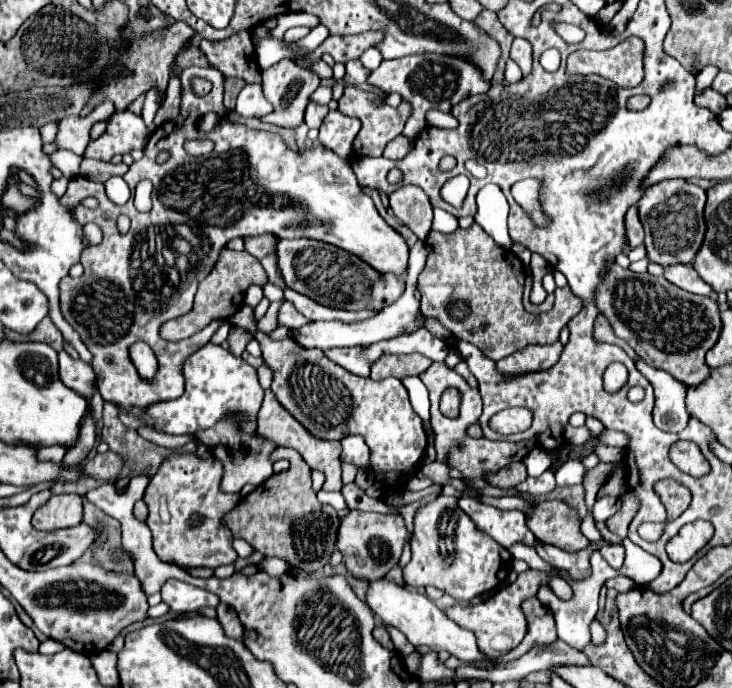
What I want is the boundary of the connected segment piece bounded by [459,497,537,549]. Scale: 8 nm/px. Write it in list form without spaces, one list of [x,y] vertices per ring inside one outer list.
[[[461,497],[459,505],[481,531],[493,535],[493,539],[499,541],[505,549],[515,543],[523,543],[535,549],[537,539],[525,525],[525,515],[521,511],[501,511],[491,505],[483,505],[473,497]]]

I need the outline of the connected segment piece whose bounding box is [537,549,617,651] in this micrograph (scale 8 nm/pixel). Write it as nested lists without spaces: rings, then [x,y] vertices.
[[[595,549],[595,551],[591,553],[591,577],[589,577],[589,579],[580,582],[573,581],[565,570],[561,569],[559,572],[562,578],[571,586],[573,599],[571,599],[571,601],[561,601],[547,585],[541,585],[541,587],[539,587],[537,597],[539,597],[539,601],[541,601],[543,605],[547,605],[547,607],[553,611],[555,621],[557,621],[557,635],[559,635],[559,639],[565,641],[565,643],[569,643],[569,645],[573,645],[575,649],[581,651],[581,649],[591,641],[589,623],[591,623],[591,619],[593,619],[595,613],[597,613],[597,597],[599,597],[599,591],[601,591],[601,587],[605,585],[607,579],[611,579],[611,577],[617,575],[617,571],[603,559],[603,555],[599,553],[599,549]]]

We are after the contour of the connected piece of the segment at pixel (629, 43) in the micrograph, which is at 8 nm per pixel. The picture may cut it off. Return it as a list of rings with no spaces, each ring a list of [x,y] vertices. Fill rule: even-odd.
[[[629,37],[607,51],[575,51],[567,59],[569,73],[601,75],[619,87],[637,87],[643,81],[645,43]]]

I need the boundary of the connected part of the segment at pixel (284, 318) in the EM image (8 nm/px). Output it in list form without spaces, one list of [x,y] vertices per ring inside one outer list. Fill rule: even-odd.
[[[285,301],[279,311],[279,325],[295,331],[295,329],[301,329],[305,323],[307,323],[307,319],[301,317],[301,313],[297,309],[293,309],[293,303]]]

